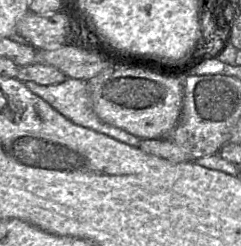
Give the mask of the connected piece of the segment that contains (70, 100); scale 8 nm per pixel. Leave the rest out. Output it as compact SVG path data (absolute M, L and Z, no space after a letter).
M67 78L60 84L47 86L32 81L23 83L32 93L41 97L73 123L139 147L141 143L139 137L99 119L93 110L88 81Z

